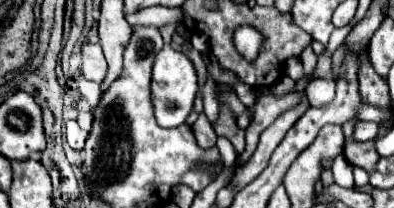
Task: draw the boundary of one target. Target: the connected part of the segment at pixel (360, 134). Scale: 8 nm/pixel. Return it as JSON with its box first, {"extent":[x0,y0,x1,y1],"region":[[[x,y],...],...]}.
{"extent":[354,121,378,141],"region":[[[360,121],[356,127],[354,127],[354,137],[358,141],[372,141],[378,133],[378,125],[374,123],[368,123],[368,121]]]}

